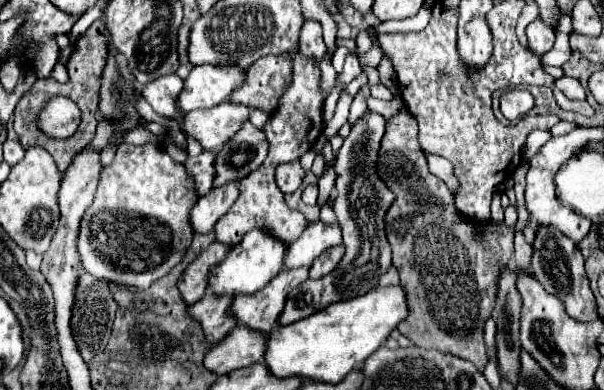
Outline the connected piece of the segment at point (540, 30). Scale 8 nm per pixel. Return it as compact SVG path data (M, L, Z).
M540 17L534 19L534 21L526 27L526 35L528 35L530 47L532 47L534 53L538 53L538 55L550 51L552 45L554 45L554 31L552 31L552 27L548 27Z

